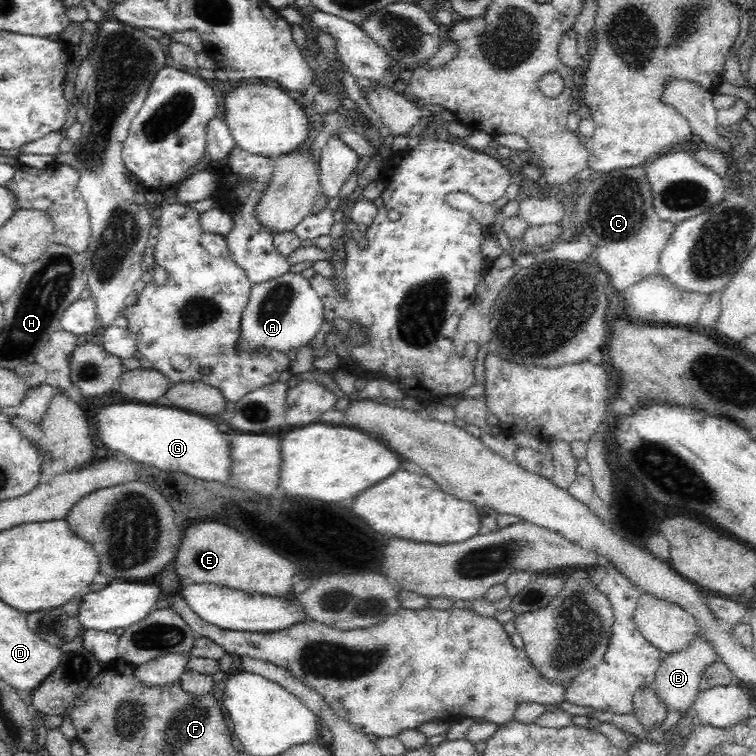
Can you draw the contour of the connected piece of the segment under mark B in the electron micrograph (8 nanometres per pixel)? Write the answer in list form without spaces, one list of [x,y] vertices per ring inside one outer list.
[[[698,636],[694,640],[694,645],[688,651],[663,656],[662,664],[655,672],[655,681],[652,687],[659,701],[668,710],[666,718],[660,726],[660,729],[665,734],[669,734],[668,730],[676,725],[681,715],[686,714],[690,710],[700,691],[700,682],[702,682],[704,672],[717,659],[717,654],[714,653],[714,649],[701,636]]]

